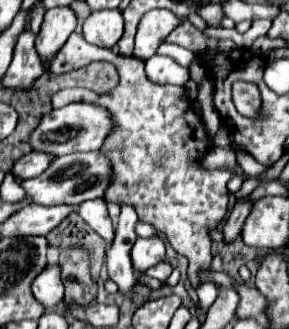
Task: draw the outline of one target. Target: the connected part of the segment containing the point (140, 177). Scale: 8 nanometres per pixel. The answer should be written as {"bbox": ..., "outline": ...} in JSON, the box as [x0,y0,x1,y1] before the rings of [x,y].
{"bbox":[50,34,234,288],"outline":[[[72,34],[52,60],[50,72],[64,74],[88,66],[94,60],[108,60],[118,66],[120,84],[106,96],[84,92],[82,88],[60,90],[52,104],[64,108],[72,102],[90,102],[104,106],[112,118],[112,132],[104,140],[100,152],[112,164],[112,184],[104,200],[134,206],[138,220],[162,232],[172,248],[190,260],[188,278],[198,288],[198,270],[210,268],[210,232],[224,220],[228,212],[228,180],[234,172],[218,168],[206,170],[202,158],[210,148],[206,124],[196,114],[184,86],[160,86],[144,78],[144,62],[134,56],[122,56],[110,48],[88,44],[82,34]]]}

